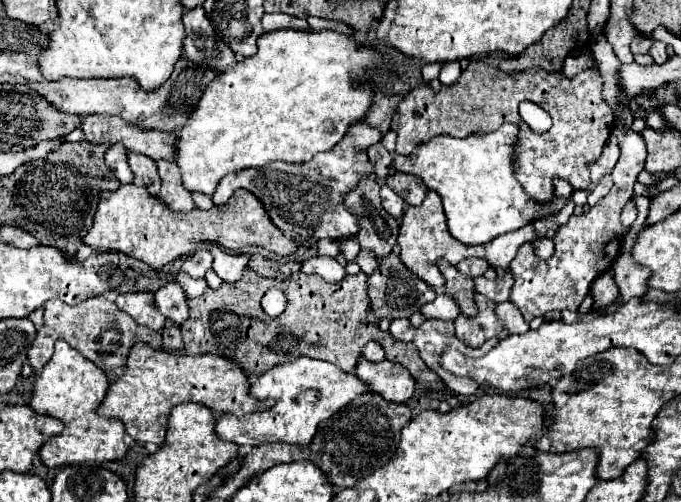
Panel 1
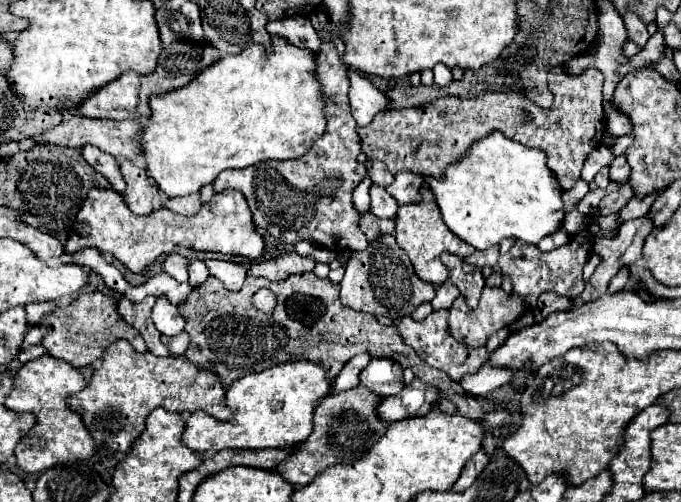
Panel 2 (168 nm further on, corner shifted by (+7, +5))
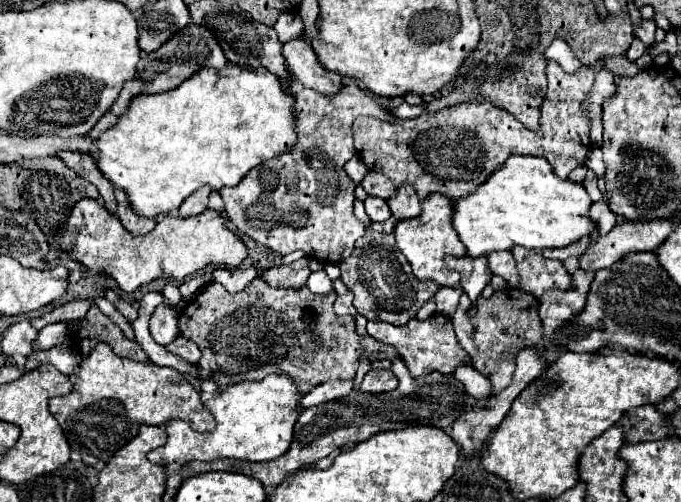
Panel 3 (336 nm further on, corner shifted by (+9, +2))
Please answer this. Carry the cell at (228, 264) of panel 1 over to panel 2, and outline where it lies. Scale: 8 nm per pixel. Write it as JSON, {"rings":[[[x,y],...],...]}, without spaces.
{"rings":[[[207,260],[205,262],[209,272],[219,278],[227,290],[237,292],[243,286],[243,280],[247,276],[247,268],[237,262],[225,262],[225,260]]]}

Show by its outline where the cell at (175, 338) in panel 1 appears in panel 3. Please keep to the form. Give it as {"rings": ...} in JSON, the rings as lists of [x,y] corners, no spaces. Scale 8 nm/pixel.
{"rings":[[[177,337],[177,341],[173,341],[173,343],[167,345],[167,349],[169,349],[171,353],[179,355],[181,359],[189,361],[189,363],[197,363],[197,359],[201,357],[201,351],[197,349],[197,345],[195,345],[193,341],[185,339],[185,337]]]}

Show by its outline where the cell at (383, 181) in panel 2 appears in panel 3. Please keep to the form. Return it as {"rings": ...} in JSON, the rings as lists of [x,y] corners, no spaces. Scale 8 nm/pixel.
{"rings":[[[369,171],[363,181],[361,181],[363,189],[367,191],[367,195],[373,195],[373,197],[381,197],[381,199],[389,199],[395,195],[395,185],[381,173],[375,173],[375,171]]]}

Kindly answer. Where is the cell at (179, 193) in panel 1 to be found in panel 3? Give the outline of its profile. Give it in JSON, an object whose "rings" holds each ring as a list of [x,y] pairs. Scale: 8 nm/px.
{"rings":[[[201,187],[199,191],[191,193],[179,207],[179,217],[193,217],[199,215],[207,209],[207,197],[209,197],[211,189],[209,187]]]}

